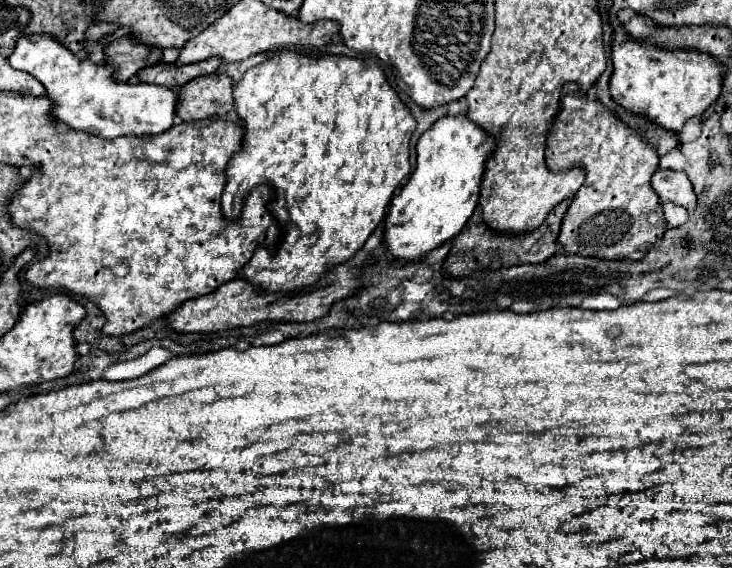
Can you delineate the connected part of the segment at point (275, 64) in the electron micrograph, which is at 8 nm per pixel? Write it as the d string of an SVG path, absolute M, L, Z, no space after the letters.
M282 49L282 51L274 53L270 59L266 59L264 63L246 71L242 81L236 83L236 87L234 87L234 99L236 99L238 115L244 121L246 135L244 135L242 153L236 153L228 165L228 185L222 193L222 211L230 221L238 219L242 213L242 201L248 195L248 191L256 185L268 183L276 189L276 195L278 195L276 201L270 203L270 211L274 213L274 217L278 219L280 229L282 229L282 241L276 247L276 255L270 255L270 251L266 247L258 247L254 257L250 259L250 263L242 269L242 277L248 279L250 283L254 283L256 287L266 289L266 291L294 291L294 289L300 289L304 285L312 285L322 275L326 275L326 271L330 267L350 259L358 249L362 249L366 239L370 237L370 233L384 219L394 191L398 189L402 179L410 173L408 143L410 143L410 137L416 129L416 121L414 121L410 109L400 101L398 93L390 87L382 67L374 59L356 59L356 57L344 57L344 55L320 55L320 53L316 55L316 53L308 53L308 51Z

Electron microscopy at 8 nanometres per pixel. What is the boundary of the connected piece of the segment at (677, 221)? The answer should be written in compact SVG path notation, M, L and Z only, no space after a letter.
M664 201L662 207L664 207L664 215L666 215L666 221L668 221L668 227L680 227L688 219L688 211L682 205Z

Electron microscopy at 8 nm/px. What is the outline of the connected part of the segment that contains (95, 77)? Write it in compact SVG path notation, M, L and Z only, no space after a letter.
M22 35L16 43L14 53L8 57L8 61L14 69L34 75L48 89L46 95L54 103L52 115L56 117L56 121L66 123L70 129L91 133L104 139L116 139L124 135L138 135L138 137L158 135L174 127L174 117L176 117L176 107L178 107L178 93L174 89L168 89L162 85L150 85L150 83L120 83L112 77L114 69L110 65L92 63L88 59L78 59L50 35L28 35L28 37Z

